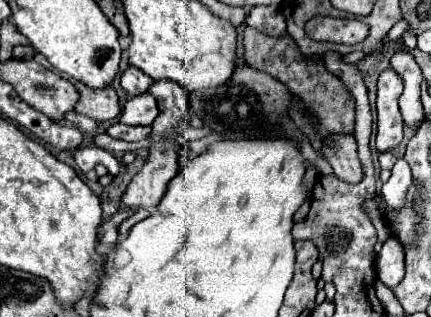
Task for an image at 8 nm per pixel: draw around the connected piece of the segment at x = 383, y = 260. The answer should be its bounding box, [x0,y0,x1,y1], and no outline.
[375,237,405,289]

